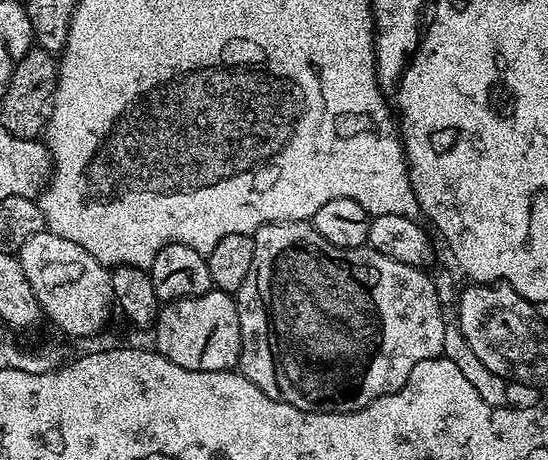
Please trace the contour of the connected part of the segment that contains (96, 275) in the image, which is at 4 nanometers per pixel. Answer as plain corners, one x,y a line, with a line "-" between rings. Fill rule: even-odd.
46,230
33,234
18,250
18,258
37,294
42,315
47,316
67,336
91,336
107,324
113,312
111,273
77,242

